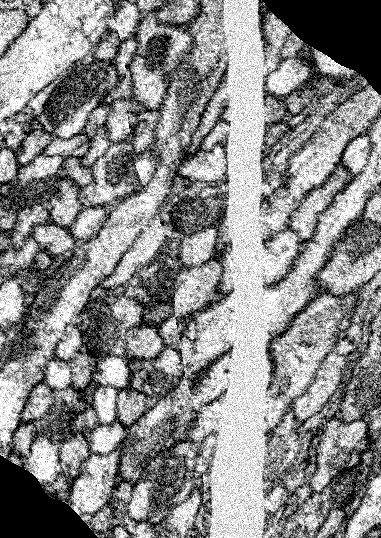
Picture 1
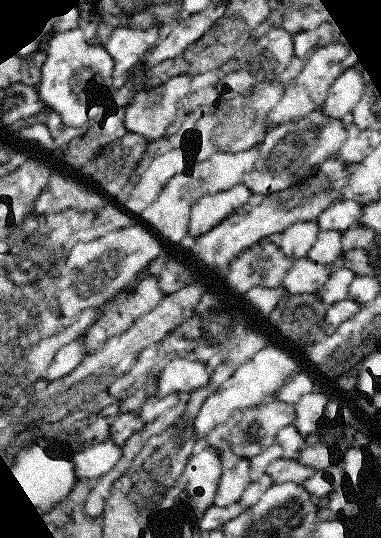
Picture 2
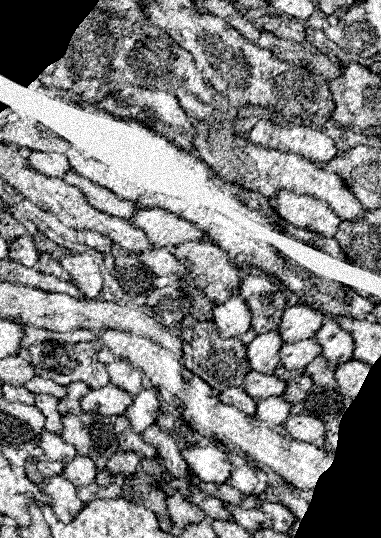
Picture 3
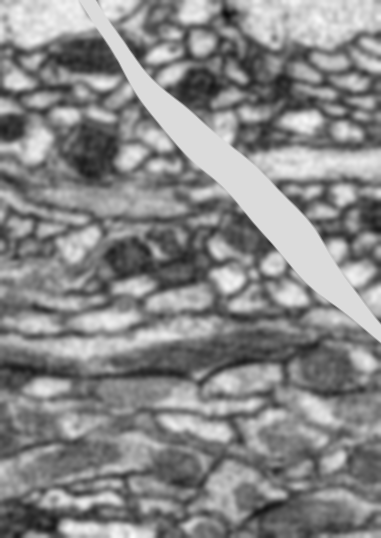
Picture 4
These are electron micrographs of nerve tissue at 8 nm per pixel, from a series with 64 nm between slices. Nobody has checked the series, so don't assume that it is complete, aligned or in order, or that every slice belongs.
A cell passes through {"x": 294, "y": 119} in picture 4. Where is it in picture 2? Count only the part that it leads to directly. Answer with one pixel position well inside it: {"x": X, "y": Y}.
{"x": 378, "y": 369}

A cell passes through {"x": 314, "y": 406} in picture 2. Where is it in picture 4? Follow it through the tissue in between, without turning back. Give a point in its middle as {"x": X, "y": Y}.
{"x": 158, "y": 139}

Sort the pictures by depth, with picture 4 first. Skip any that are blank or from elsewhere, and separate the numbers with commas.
4, 3, 1, 2

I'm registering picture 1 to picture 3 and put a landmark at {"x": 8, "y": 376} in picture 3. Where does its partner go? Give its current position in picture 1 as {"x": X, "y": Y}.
{"x": 120, "y": 108}

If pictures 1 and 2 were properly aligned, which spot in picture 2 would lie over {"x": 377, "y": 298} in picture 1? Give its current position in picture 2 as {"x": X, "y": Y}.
{"x": 101, "y": 220}

